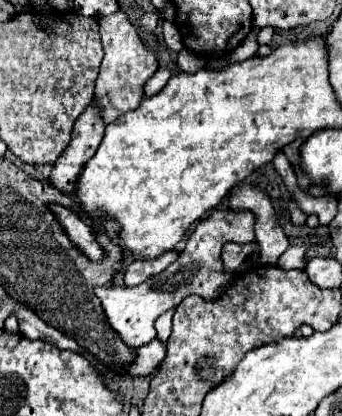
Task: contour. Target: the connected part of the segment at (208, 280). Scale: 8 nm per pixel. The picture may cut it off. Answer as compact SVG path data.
M214 211L208 219L198 223L194 233L186 241L186 249L166 271L162 271L156 277L150 277L148 281L136 287L116 287L116 285L96 287L96 297L100 299L110 325L118 331L122 341L126 341L126 345L134 349L150 343L156 337L154 321L162 313L166 313L168 309L174 309L188 295L198 295L204 301L218 299L226 291L226 287L230 287L236 275L250 271L248 265L236 271L224 269L222 247L228 241L240 243L240 245L254 241L254 215L250 211L242 211L242 213Z

